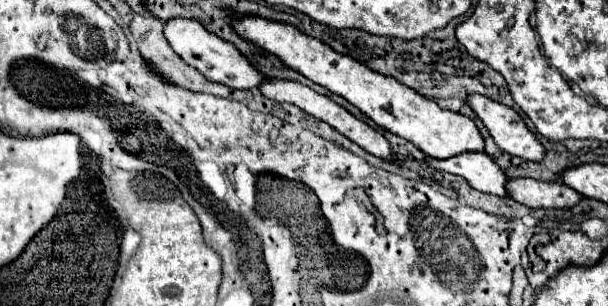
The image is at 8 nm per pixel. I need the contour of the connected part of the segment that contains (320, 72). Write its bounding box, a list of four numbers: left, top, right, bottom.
[235,16,485,160]

